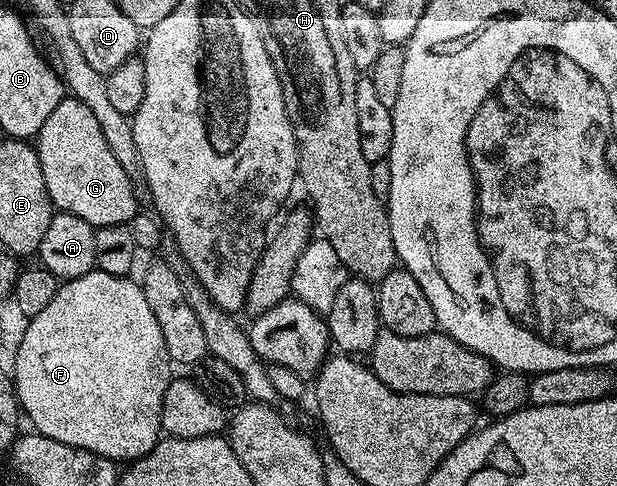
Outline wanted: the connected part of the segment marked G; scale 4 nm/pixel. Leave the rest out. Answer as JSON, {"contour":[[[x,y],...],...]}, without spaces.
{"contour":[[[72,97],[62,99],[51,117],[43,121],[39,133],[35,136],[35,146],[39,165],[43,169],[43,181],[47,185],[47,193],[51,197],[57,211],[66,211],[75,217],[83,217],[94,229],[120,223],[132,224],[139,214],[139,204],[133,192],[133,183],[123,173],[123,165],[115,161],[115,153],[111,153],[107,140],[103,138],[103,129],[99,129],[99,121],[95,121],[95,113],[83,105],[83,101]]]}

